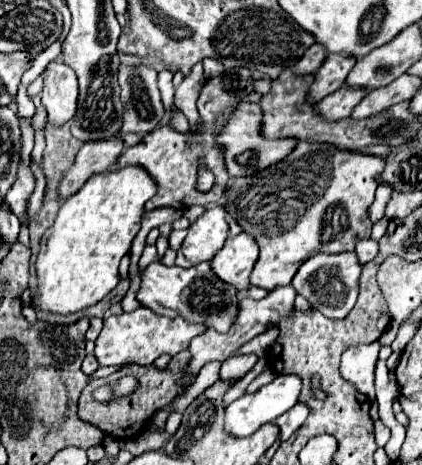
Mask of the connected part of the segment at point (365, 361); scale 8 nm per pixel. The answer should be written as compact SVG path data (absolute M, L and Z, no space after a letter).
M379 342L351 346L343 352L341 366L339 366L343 380L351 382L361 394L369 398L375 398L373 374L375 374L377 354L379 354Z

